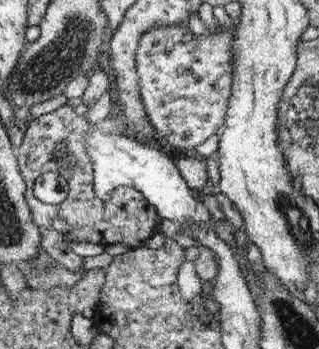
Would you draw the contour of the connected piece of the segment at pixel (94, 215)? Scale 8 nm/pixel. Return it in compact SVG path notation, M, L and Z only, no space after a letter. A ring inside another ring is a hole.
M64 105L25 123L25 135L18 150L19 168L23 171L23 179L27 181L27 200L37 225L46 230L58 230L68 238L69 244L90 242L107 246L120 242L134 249L147 243L162 219L138 190L132 188L132 210L122 206L116 208L116 204L106 204L94 195L97 183L94 165L85 144L86 138L80 133L88 129L88 123L82 115L78 115L71 106ZM45 172L57 172L66 179L69 194L61 203L51 205L35 198L34 182Z

